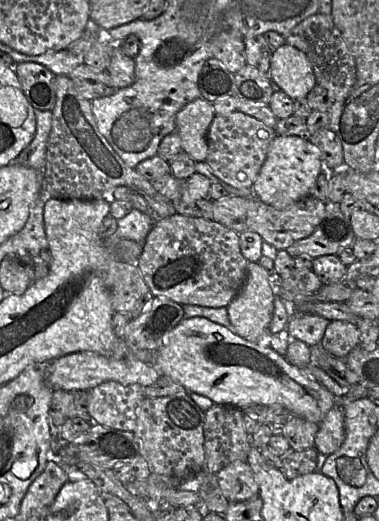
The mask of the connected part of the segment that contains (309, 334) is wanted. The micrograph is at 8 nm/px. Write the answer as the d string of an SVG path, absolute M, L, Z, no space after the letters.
M294 308L286 330L292 338L312 346L321 342L329 322L330 320L318 315L297 313Z

